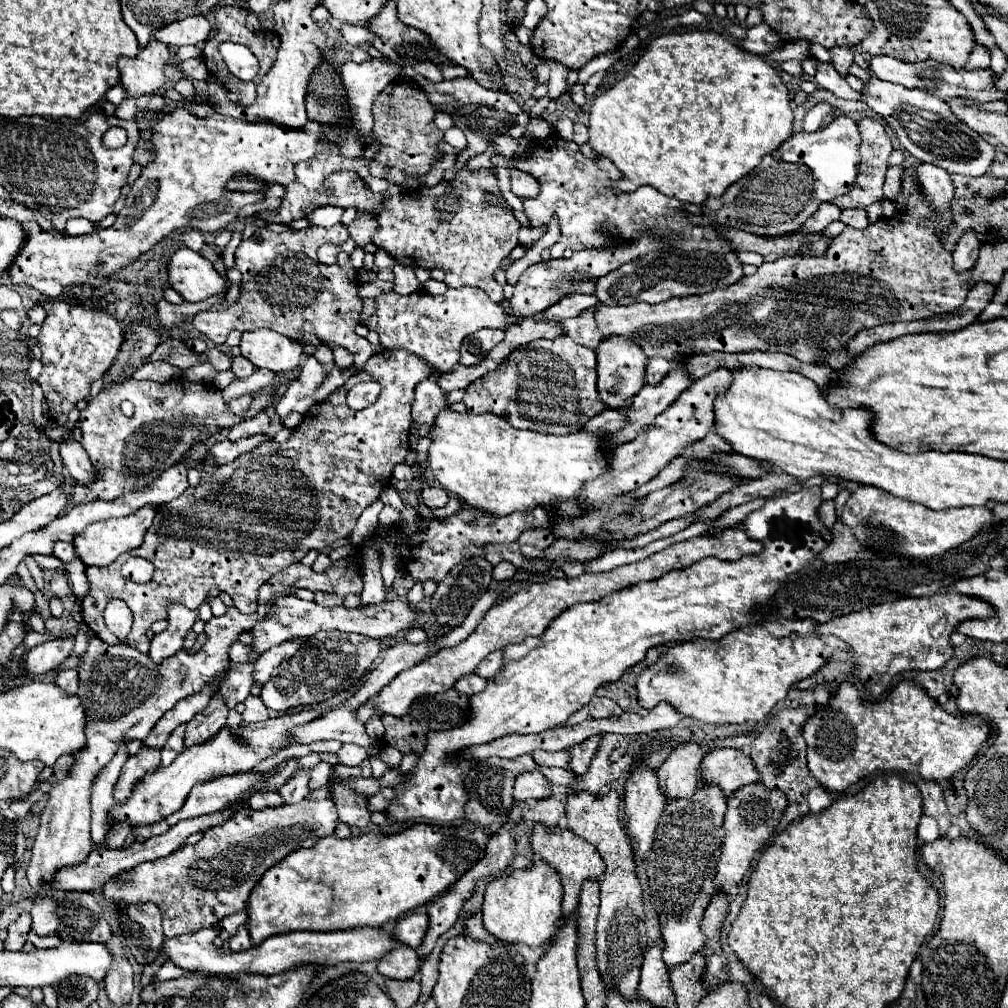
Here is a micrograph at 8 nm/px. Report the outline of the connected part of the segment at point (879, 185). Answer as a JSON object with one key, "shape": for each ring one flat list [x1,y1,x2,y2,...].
{"shape":[[861,119,859,121,859,133,861,133,861,165,859,165,859,173,855,179,855,185,851,187,849,193,833,199,831,203,835,203,839,209,867,209,871,203,881,201,883,199,883,181,885,181,885,171,887,171,887,159,893,151,891,139,885,133,885,125,875,121,875,119]]}

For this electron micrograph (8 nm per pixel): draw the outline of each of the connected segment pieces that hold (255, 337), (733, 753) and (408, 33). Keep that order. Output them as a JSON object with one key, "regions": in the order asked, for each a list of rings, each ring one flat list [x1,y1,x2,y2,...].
{"regions":[[[271,329,243,333,239,347,241,355,247,357,255,367,265,367,273,373,293,371,303,357,303,349,297,341,287,339]],[[713,749,703,757,701,769,703,781,721,785,725,795,735,793,735,789,743,785,759,781,755,763,741,749]],[[389,1,383,11,369,21,367,29,381,39,371,45,403,67,415,67,417,63,439,55,421,31,399,23,395,1]]]}

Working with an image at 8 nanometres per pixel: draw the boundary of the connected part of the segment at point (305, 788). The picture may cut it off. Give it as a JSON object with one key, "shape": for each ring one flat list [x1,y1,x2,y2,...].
{"shape":[[301,771,297,773,299,777,293,777,289,783,285,783,281,789,279,789,279,795,283,797,283,801,287,805,293,805,293,803,299,803,301,799,304,799,309,794,309,771]]}

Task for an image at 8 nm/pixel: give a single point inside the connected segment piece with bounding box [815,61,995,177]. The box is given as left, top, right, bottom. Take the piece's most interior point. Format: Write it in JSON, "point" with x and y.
{"point":[923,123]}

